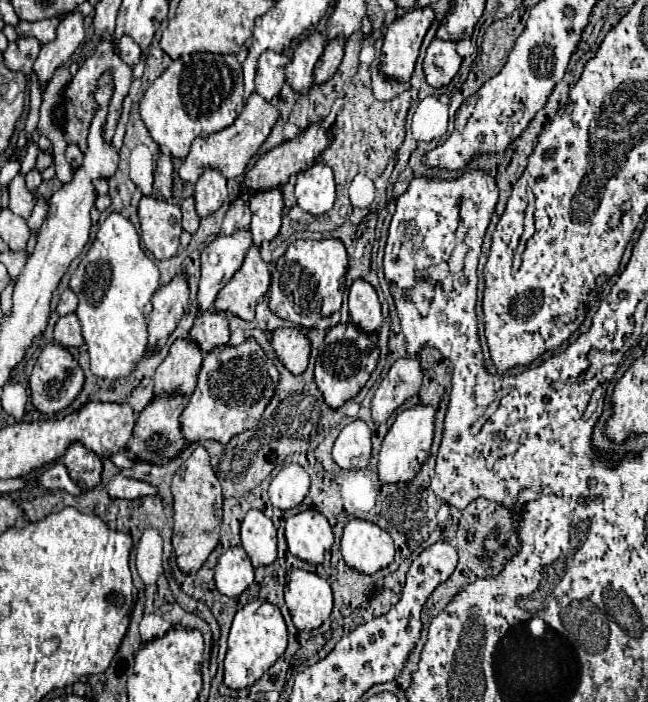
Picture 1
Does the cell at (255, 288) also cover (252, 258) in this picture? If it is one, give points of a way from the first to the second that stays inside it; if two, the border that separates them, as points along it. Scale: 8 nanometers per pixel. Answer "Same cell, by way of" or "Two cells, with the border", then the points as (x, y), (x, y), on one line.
Same cell, by way of (253, 286)

